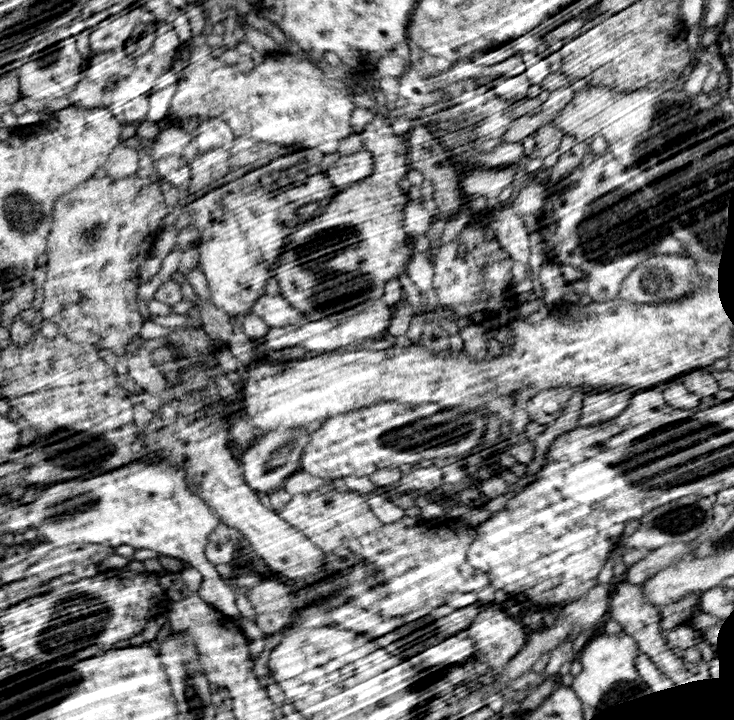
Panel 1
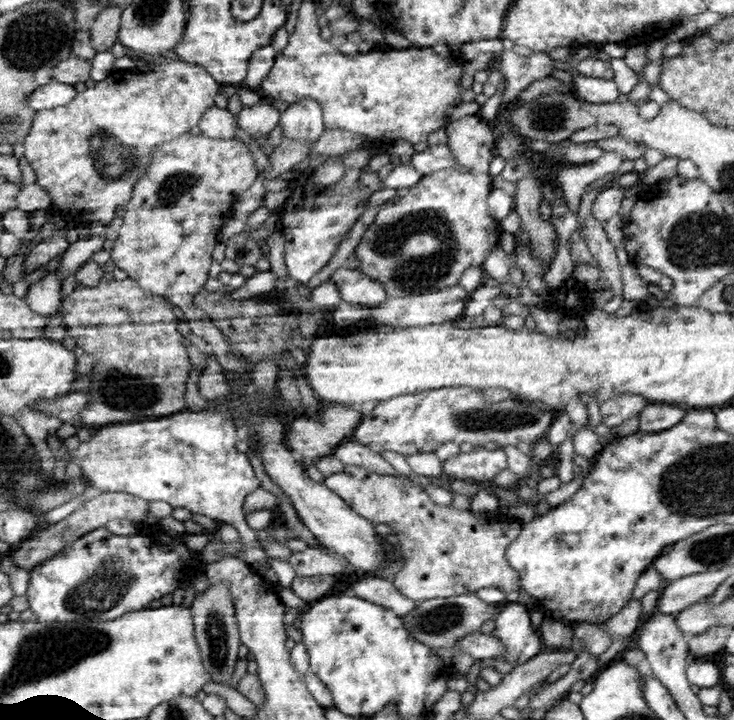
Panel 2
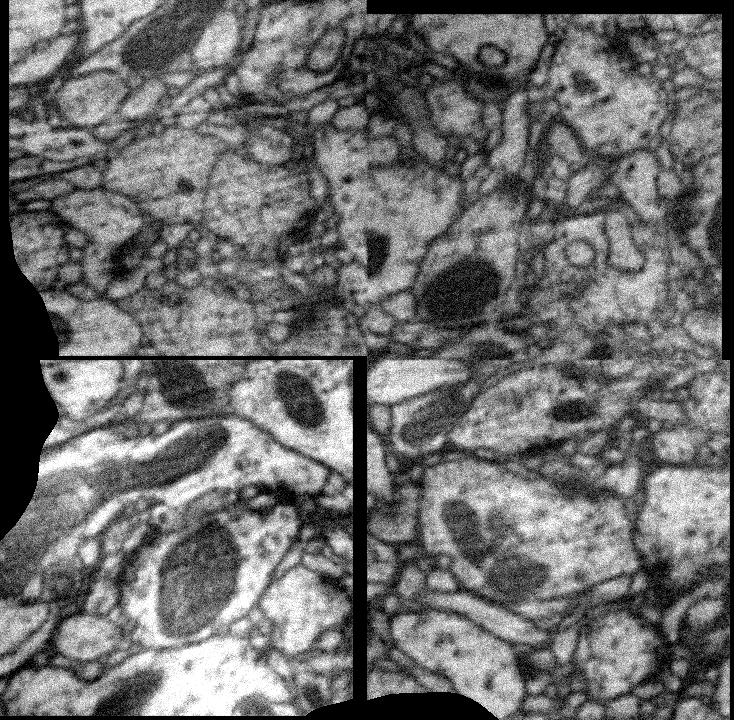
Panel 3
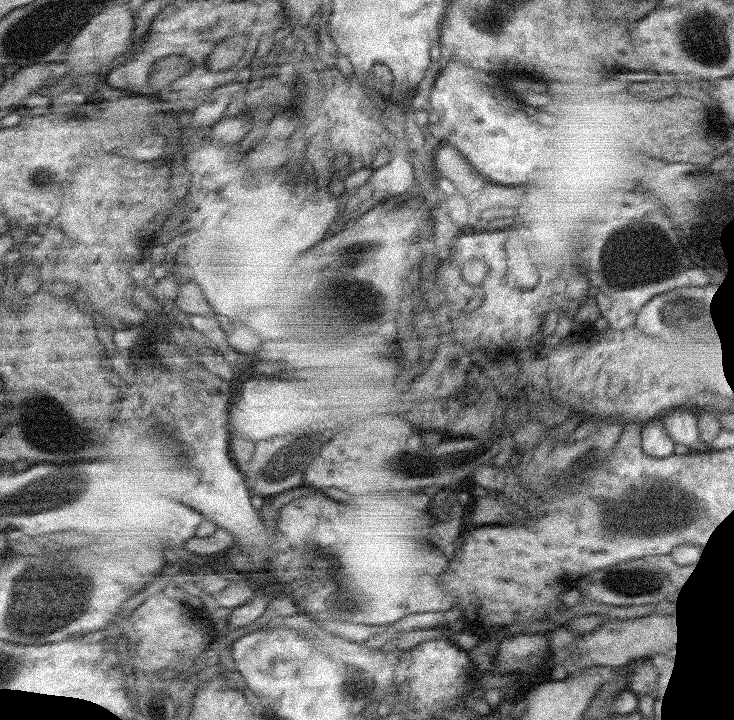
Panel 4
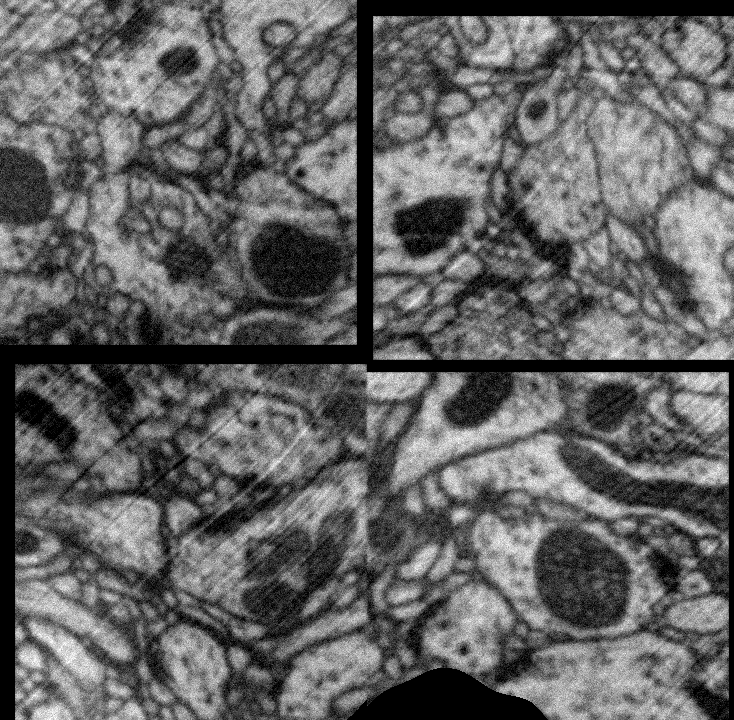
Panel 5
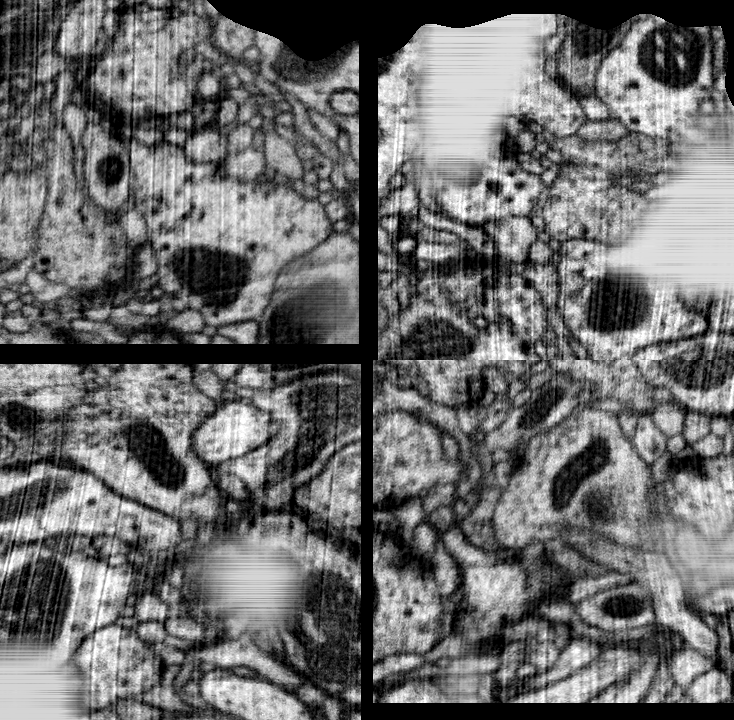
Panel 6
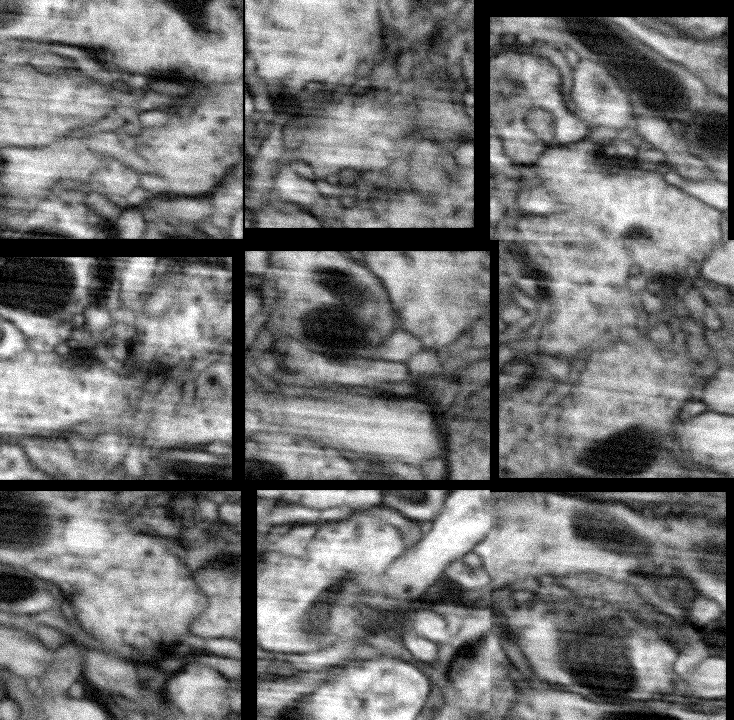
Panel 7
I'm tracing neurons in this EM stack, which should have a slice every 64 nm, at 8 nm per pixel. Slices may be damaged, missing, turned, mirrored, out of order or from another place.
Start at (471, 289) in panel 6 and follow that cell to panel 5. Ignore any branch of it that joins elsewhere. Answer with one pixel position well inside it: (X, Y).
(172, 276)

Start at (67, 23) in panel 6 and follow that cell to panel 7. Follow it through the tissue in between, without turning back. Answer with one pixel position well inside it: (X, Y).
(601, 103)

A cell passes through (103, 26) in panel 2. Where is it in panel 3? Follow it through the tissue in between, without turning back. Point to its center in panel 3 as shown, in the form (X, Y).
(139, 106)

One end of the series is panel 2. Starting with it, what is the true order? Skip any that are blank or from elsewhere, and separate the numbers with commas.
2, 1, 7, 4, 3, 5, 6

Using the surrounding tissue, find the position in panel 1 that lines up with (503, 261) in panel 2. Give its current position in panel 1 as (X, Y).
(427, 274)

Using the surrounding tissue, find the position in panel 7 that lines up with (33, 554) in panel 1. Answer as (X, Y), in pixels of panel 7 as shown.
(643, 584)

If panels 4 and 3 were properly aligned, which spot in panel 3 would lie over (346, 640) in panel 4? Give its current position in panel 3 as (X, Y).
(519, 618)

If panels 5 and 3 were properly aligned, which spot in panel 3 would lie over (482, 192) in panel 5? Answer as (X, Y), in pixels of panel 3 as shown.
(336, 206)

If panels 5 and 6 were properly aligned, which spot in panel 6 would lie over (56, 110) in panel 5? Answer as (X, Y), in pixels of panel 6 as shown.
(579, 225)

